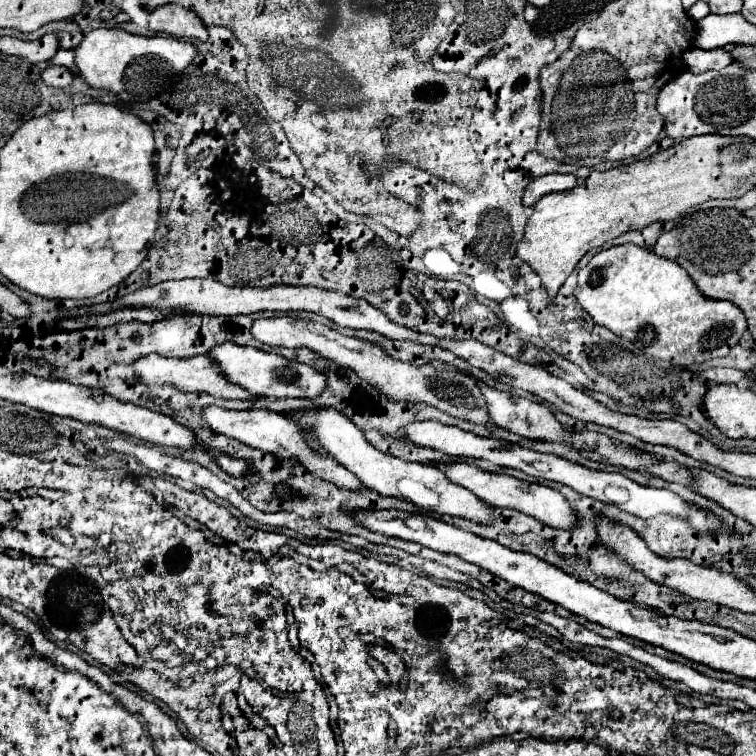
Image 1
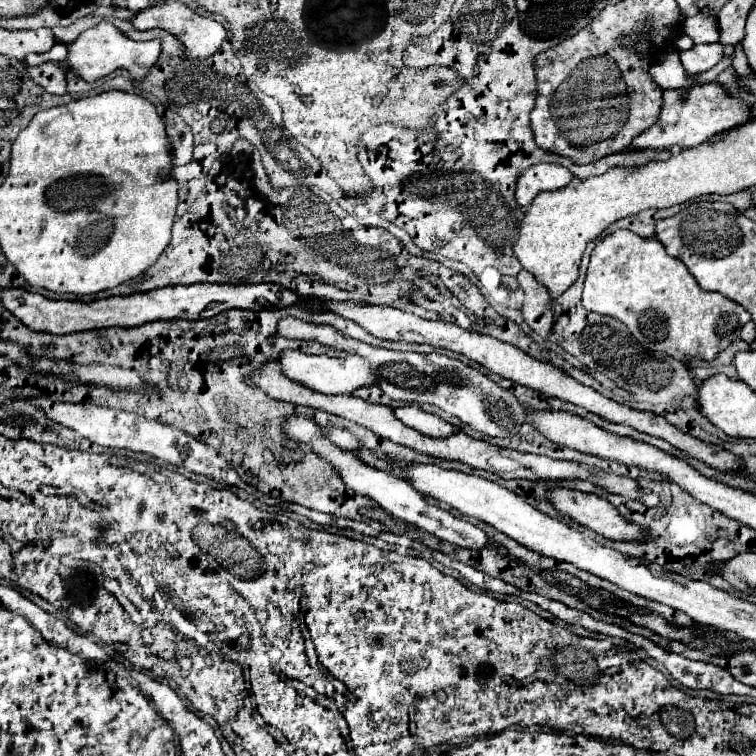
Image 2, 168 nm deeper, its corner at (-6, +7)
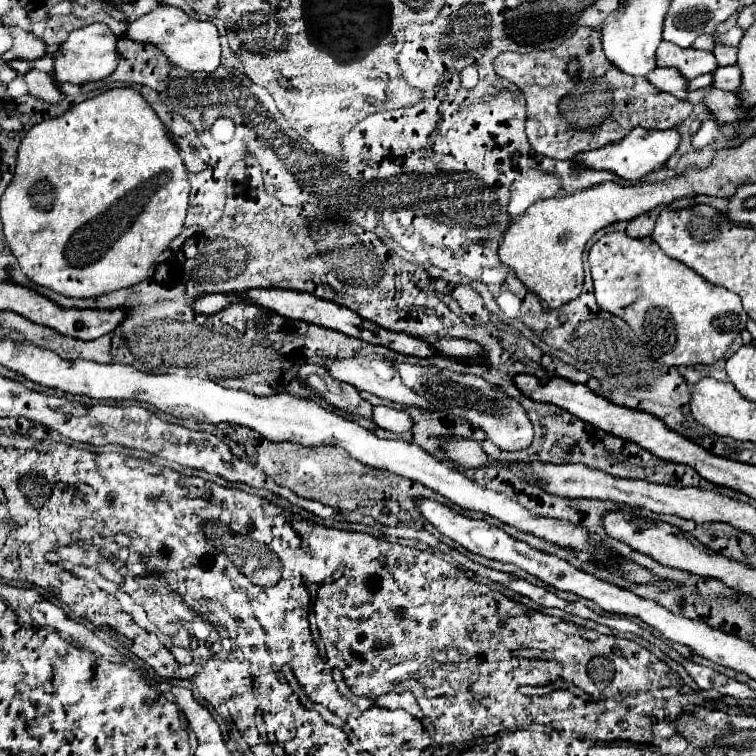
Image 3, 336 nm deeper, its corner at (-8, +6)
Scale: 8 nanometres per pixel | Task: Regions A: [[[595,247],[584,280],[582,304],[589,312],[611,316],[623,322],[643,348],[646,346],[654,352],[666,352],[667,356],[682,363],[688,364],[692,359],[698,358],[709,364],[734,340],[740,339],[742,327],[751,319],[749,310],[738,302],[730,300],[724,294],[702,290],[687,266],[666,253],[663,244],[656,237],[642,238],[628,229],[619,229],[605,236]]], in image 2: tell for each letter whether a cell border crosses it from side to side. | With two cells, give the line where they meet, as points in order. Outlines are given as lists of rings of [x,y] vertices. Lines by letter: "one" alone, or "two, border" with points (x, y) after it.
A: one

